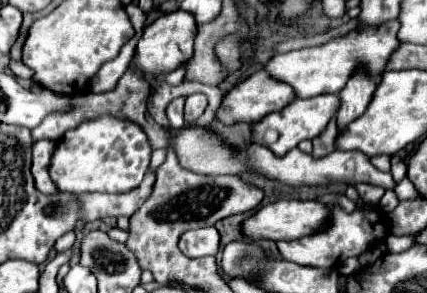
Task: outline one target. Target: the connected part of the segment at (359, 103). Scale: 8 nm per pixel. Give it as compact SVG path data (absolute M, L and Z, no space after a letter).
M356 70L350 76L350 80L346 82L346 86L340 90L338 130L344 128L356 116L362 116L362 112L370 104L370 98L374 94L374 88L376 88L376 82L374 82L374 78L368 72Z

